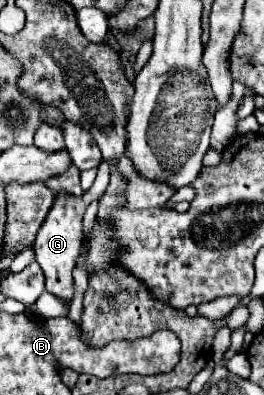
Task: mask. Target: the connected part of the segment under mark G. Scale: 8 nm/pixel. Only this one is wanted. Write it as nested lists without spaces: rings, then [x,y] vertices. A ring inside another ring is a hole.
[[[103,161],[99,165],[99,173],[97,173],[93,187],[83,197],[73,199],[73,195],[57,195],[55,203],[53,203],[53,211],[49,211],[41,231],[37,233],[35,239],[35,255],[37,255],[37,263],[45,273],[45,291],[49,291],[51,295],[59,297],[65,303],[71,303],[73,299],[73,269],[77,265],[77,257],[83,245],[83,229],[81,229],[81,221],[83,221],[83,213],[85,213],[88,204],[96,199],[101,199],[109,185],[109,163]]]

